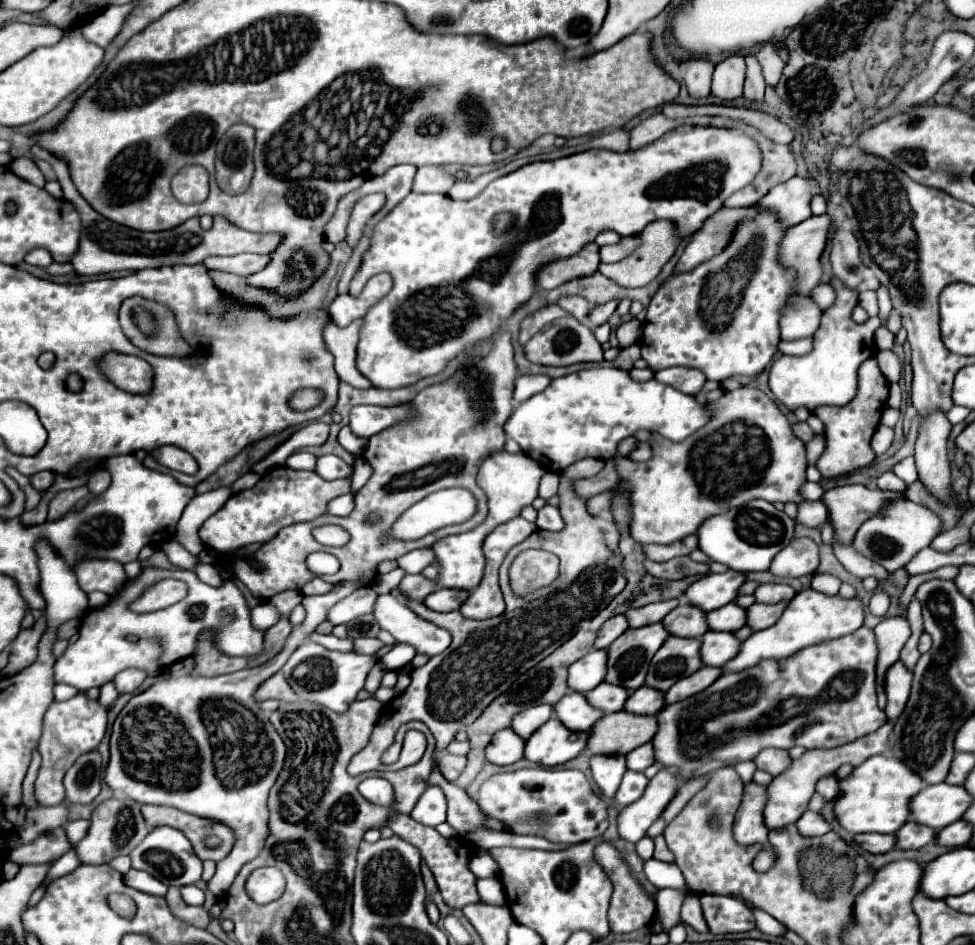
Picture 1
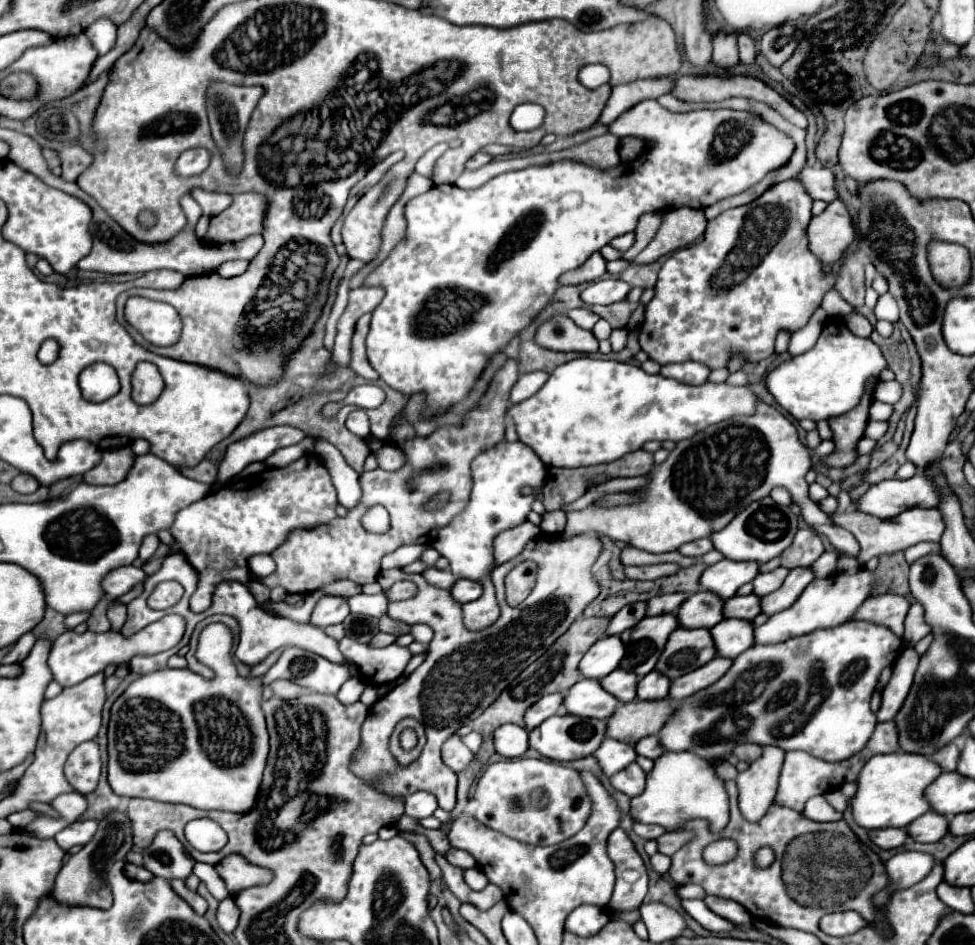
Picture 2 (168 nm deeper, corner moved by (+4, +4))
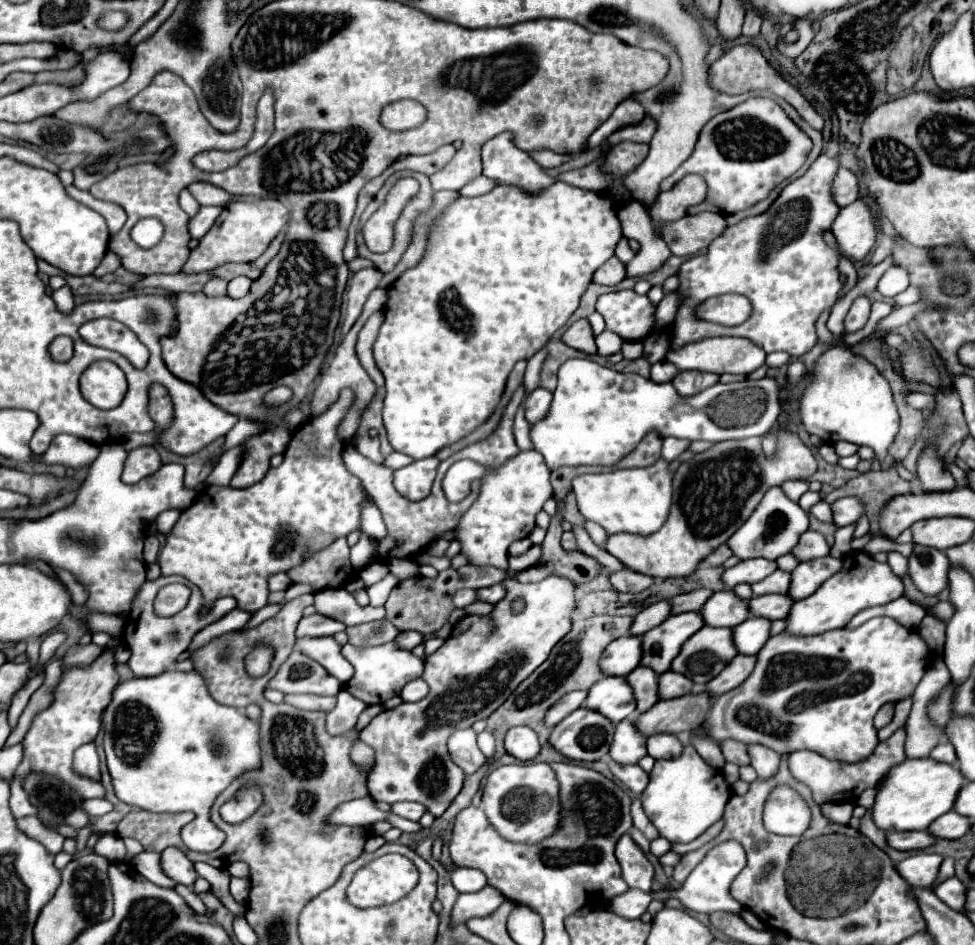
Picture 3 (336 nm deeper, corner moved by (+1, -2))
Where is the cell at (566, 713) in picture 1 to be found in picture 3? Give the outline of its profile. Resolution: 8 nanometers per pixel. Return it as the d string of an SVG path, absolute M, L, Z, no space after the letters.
M604 676L590 688L584 706L604 714L606 718L614 720L614 724L618 724L636 710L634 690L630 688L628 680L624 680L624 676Z

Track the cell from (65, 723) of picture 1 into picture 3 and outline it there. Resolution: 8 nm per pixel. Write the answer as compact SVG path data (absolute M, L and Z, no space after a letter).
M110 648L104 650L102 656L98 656L94 662L86 666L70 666L64 668L60 682L54 688L54 702L38 712L30 724L30 730L26 732L22 746L24 746L24 758L10 782L12 796L10 796L10 808L14 818L36 814L36 808L30 804L22 780L28 772L48 772L64 782L68 782L82 798L104 798L106 790L102 782L98 780L86 780L84 776L78 776L72 768L72 756L74 750L80 744L92 742L96 734L100 732L100 718L104 708L110 704L112 690L118 684L118 672L116 672L116 660L114 652Z

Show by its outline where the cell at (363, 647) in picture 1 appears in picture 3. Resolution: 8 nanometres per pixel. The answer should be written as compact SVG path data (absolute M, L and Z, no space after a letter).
M408 630L408 632L400 632L396 642L400 644L400 648L404 650L412 650L416 648L418 644L424 644L424 636L420 632L414 632L414 630Z

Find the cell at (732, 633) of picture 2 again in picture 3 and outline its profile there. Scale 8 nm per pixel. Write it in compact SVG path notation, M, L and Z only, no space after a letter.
M748 616L742 624L738 624L734 632L734 644L740 654L758 654L760 648L770 638L770 626L772 620L760 618L760 616Z

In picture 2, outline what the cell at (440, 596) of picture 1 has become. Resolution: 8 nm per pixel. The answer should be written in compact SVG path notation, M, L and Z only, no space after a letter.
M457 580L457 582L451 586L451 596L453 596L455 602L459 602L459 604L477 600L481 594L483 594L481 582L475 582L475 580Z

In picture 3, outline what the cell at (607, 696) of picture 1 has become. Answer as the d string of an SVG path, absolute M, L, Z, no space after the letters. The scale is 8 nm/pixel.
M638 666L630 676L626 676L630 686L634 688L636 702L638 702L638 712L646 712L654 706L654 702L660 700L658 696L658 674L652 668Z

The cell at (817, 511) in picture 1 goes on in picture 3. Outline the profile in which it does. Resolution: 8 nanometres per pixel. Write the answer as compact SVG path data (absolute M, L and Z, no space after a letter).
M840 498L832 504L832 512L834 512L834 524L836 526L848 526L848 524L856 524L860 520L860 516L866 514L864 510L864 502L860 498Z

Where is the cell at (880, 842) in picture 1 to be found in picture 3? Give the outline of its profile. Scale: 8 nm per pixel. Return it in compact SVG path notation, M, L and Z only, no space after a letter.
M928 830L920 832L890 832L888 844L896 850L924 850L934 844L936 838L928 834Z

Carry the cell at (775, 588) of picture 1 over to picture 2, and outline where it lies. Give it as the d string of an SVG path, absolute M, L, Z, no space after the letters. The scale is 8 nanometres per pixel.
M777 568L773 572L767 572L767 574L759 574L755 580L753 580L753 594L755 596L765 596L765 594L771 594L773 590L777 590L783 580L787 578L789 570L787 568Z

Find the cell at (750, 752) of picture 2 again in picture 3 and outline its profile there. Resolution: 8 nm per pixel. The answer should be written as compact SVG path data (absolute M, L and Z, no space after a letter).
M724 740L724 742L720 744L720 748L722 748L722 756L726 758L726 762L734 762L734 764L738 764L738 766L750 764L748 752L746 752L746 744L736 742L736 740Z

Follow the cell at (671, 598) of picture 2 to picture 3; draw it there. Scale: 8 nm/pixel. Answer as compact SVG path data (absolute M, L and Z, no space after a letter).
M700 588L700 590L692 590L692 592L686 592L686 594L680 594L680 596L672 598L672 614L700 610L702 604L706 604L706 600L712 594L714 594L714 590L710 590L710 588Z

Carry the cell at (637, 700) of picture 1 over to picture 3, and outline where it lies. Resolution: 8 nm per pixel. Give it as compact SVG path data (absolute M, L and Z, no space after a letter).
M664 672L660 676L660 696L662 698L678 698L692 692L692 680L688 676L680 676L678 672Z

